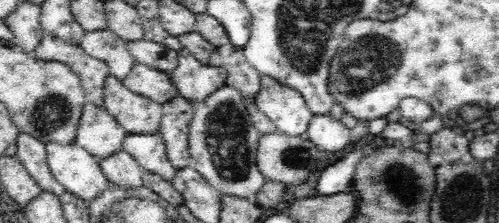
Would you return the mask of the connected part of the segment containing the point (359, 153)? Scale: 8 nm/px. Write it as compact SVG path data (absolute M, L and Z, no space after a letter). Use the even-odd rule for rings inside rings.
M366 143L361 149L346 153L339 161L327 166L317 180L317 194L331 195L344 192L351 186L356 165L370 152L376 150L373 143Z

